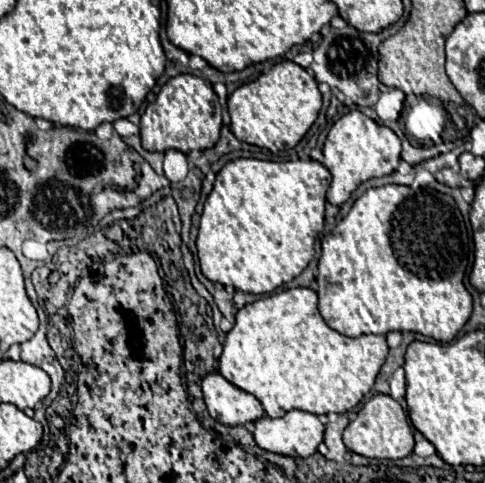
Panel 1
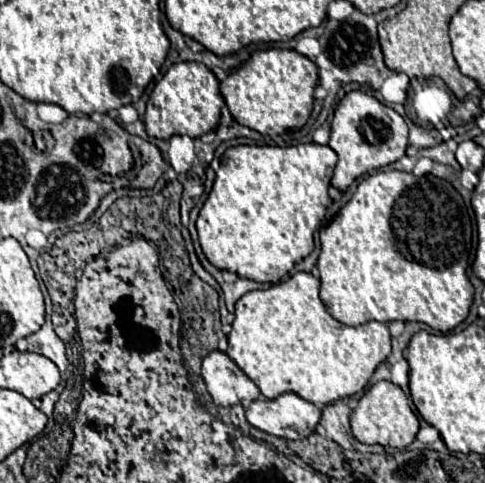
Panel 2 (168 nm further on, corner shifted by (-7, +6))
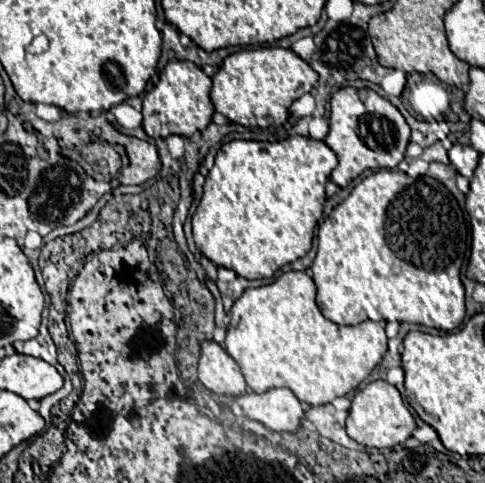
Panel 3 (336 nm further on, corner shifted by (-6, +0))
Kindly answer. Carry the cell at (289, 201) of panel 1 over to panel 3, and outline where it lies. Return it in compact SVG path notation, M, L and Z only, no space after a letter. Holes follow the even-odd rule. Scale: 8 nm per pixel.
M292 136L282 142L246 142L234 140L224 144L212 170L206 176L204 196L192 216L194 242L198 250L216 266L234 270L248 280L272 278L282 266L296 262L312 248L314 230L322 218L326 202L326 182L336 168L336 154L320 140Z

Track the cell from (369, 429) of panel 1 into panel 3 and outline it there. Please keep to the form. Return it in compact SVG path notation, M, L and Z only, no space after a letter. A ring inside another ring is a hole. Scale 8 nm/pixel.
M376 380L376 382L370 382L364 390L356 392L346 420L346 432L358 444L366 448L394 448L406 442L414 430L416 430L414 416L410 414L400 392L392 384L384 380Z

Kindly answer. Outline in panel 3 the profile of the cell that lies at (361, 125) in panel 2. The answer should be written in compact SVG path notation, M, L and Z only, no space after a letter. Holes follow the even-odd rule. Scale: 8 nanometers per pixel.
M340 88L330 100L330 132L326 144L338 156L338 168L330 180L340 188L346 188L364 170L372 168L394 168L404 160L406 146L410 142L410 126L404 116L382 96L370 88Z

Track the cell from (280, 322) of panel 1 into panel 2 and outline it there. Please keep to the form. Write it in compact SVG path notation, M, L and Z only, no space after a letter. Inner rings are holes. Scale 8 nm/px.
M295 272L287 280L265 290L251 290L235 304L235 320L229 332L227 354L255 382L269 400L283 392L295 392L313 404L331 404L339 398L361 392L375 368L391 354L391 334L383 322L347 326L335 320L319 300L319 280L309 272Z

